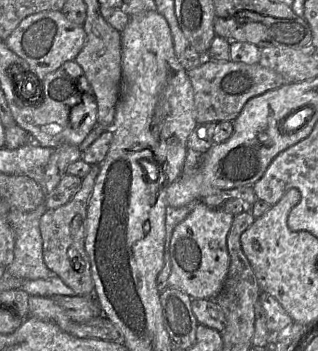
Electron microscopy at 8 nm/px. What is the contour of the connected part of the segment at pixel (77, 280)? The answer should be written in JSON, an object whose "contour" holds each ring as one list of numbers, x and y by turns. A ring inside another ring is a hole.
{"contour":[[92,165,90,172,82,178,82,183,74,196,56,209,47,209,40,219,43,241,43,260,46,266,71,287,76,295,94,295,89,256,85,250,87,207,92,193,98,165]]}

